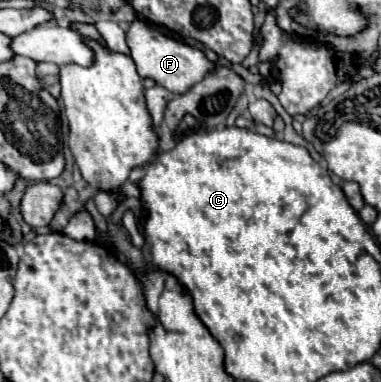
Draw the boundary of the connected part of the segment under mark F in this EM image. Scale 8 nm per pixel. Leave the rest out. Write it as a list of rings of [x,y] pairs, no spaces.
[[[134,19],[130,25],[130,31],[126,33],[126,43],[130,47],[130,55],[136,63],[138,75],[140,77],[150,77],[154,79],[158,85],[166,87],[172,93],[184,93],[188,91],[192,85],[200,83],[200,79],[204,79],[204,75],[208,75],[208,71],[216,69],[216,63],[210,61],[204,51],[190,47],[186,43],[180,43],[172,37],[166,37],[164,33],[148,27],[144,21]]]

